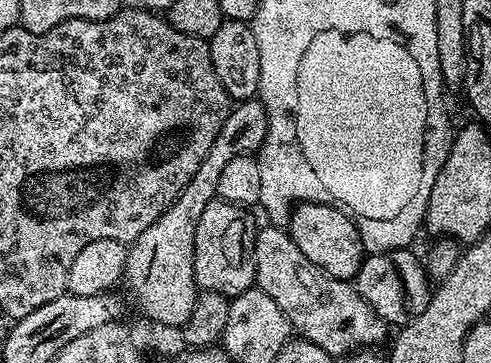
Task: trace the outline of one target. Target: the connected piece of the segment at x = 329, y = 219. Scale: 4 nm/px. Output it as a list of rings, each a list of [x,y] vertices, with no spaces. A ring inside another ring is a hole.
[[[306,201],[293,208],[286,228],[291,233],[294,243],[298,243],[298,251],[310,259],[328,277],[339,281],[352,281],[360,264],[364,262],[366,250],[360,242],[360,230],[356,222],[342,209],[335,209],[331,203],[314,203]]]

